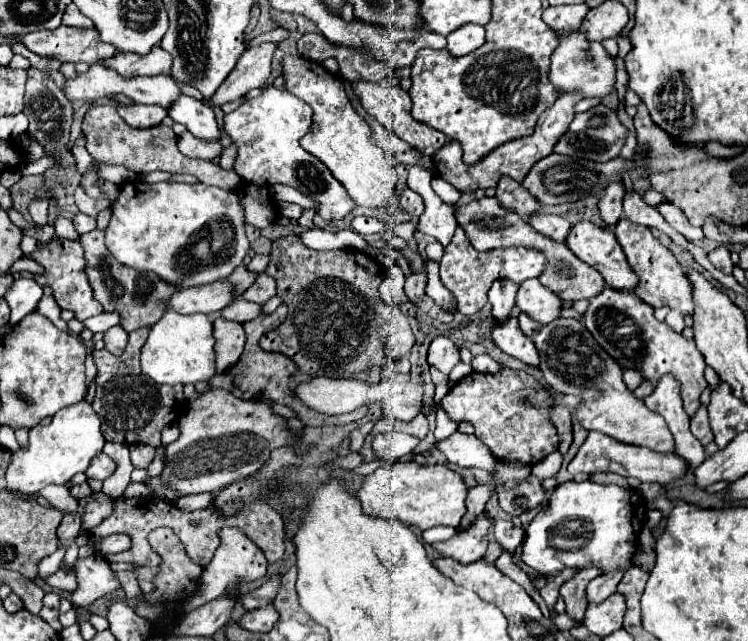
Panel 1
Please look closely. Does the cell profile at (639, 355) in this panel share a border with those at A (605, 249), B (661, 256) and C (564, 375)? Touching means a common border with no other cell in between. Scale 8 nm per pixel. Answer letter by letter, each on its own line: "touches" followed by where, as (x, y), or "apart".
A: touches (618, 289)
B: touches (642, 300)
C: touches (601, 345)

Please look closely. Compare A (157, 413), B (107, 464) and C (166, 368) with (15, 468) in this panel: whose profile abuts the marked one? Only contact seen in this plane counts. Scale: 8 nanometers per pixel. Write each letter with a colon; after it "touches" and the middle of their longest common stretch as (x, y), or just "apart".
A: touches (100, 421)
B: touches (91, 460)
C: apart

